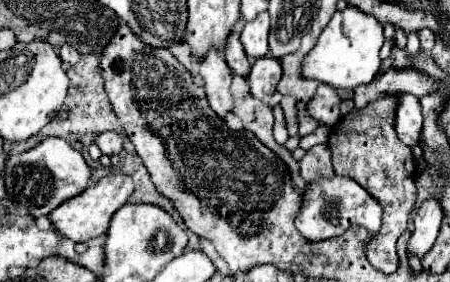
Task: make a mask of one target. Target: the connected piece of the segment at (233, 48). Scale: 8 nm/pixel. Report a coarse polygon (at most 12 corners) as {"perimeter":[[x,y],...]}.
{"perimeter":[[243,20],[229,34],[223,54],[235,74],[249,74],[249,58],[239,40]]}

